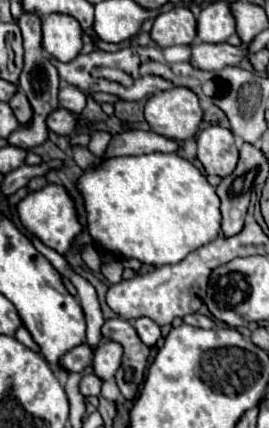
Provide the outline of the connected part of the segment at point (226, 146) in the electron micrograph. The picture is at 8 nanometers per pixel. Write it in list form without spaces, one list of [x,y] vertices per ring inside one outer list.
[[[210,125],[196,137],[198,159],[208,175],[228,177],[238,163],[238,147],[230,129]]]

